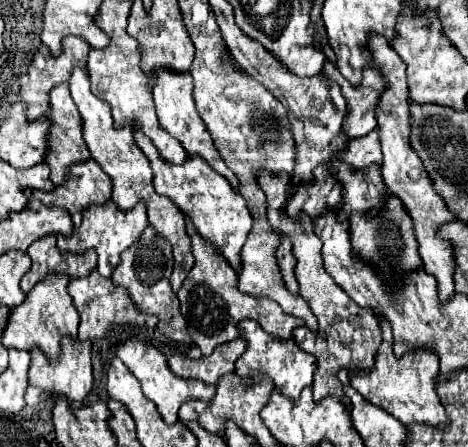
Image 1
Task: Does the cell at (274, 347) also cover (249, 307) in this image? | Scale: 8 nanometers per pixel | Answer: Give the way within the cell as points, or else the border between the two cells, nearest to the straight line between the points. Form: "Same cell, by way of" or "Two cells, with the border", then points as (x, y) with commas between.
Two cells, with the border (240, 337), (237, 324), (241, 320), (246, 319), (255, 320), (265, 329), (265, 332), (273, 336), (278, 336), (282, 339), (293, 337)

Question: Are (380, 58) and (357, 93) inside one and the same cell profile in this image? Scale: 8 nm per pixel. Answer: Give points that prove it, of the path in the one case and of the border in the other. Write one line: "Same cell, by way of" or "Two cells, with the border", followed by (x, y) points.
Two cells, with the border (370, 65), (377, 68), (385, 79), (385, 89), (382, 89), (381, 95), (378, 95), (378, 102), (374, 109), (374, 119), (377, 121), (376, 129)

